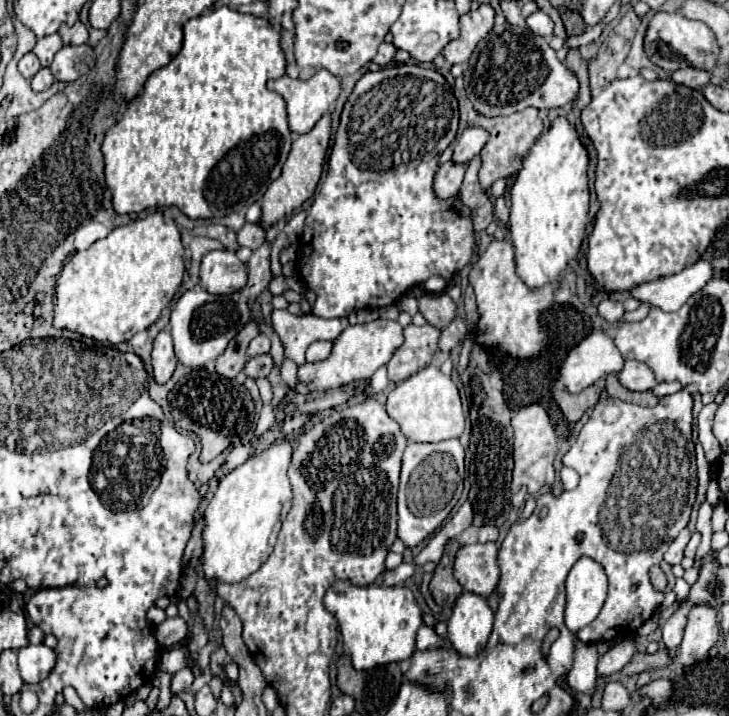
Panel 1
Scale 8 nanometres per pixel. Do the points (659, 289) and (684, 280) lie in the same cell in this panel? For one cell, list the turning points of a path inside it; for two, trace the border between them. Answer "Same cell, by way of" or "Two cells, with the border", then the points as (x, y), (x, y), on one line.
Same cell, by way of (672, 289)

